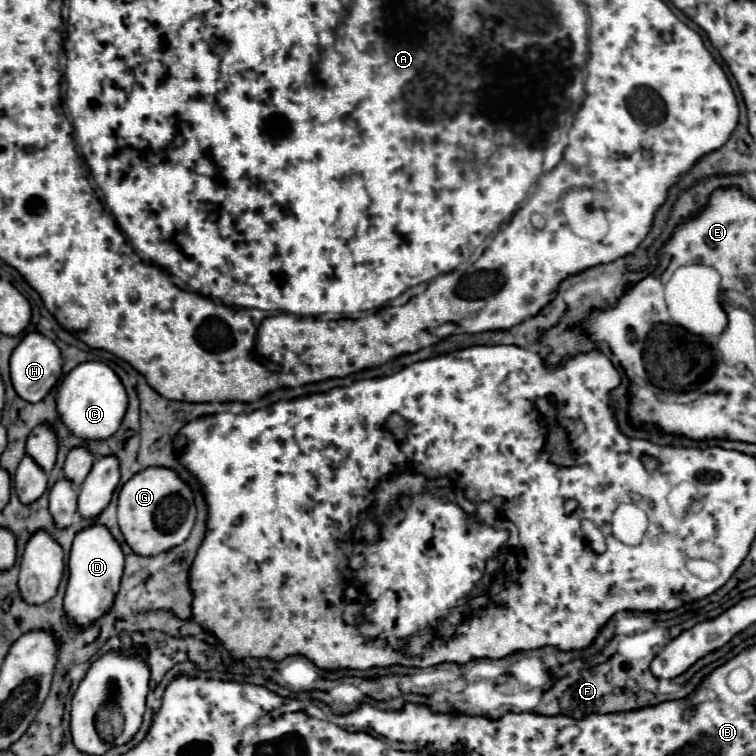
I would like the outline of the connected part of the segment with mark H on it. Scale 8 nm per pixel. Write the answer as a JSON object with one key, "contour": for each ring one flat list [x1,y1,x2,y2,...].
{"contour":[[28,333,18,343,18,347,14,349,14,353,10,357,10,373,12,373,12,385,14,385,16,393,28,403,38,403,56,385,56,381,62,373,60,349,50,339,46,339,38,333]]}

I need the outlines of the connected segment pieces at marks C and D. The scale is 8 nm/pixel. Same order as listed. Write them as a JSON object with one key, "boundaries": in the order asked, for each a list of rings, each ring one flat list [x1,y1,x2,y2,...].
{"boundaries":[[[100,361,76,365,60,383,56,393,56,411,64,427,84,441,104,441,112,437,126,415,128,395,120,377]],[[92,525,76,535,70,551,68,571,70,577,64,595,64,613,72,625,80,629,92,627,114,605,114,599,120,591,122,571,124,571,124,553,106,527]]]}

